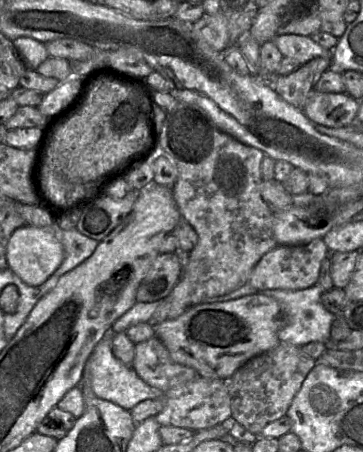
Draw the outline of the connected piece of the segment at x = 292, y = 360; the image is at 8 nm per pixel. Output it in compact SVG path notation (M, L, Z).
M282 342L272 350L253 357L227 379L231 419L234 419L251 433L260 435L267 424L287 415L293 398L300 390L308 373L316 364L316 359L303 352L298 345Z

